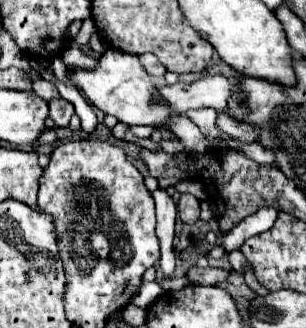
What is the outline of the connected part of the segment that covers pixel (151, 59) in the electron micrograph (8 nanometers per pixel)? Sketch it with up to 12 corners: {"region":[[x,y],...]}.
{"region":[[141,55],[139,61],[151,77],[165,77],[167,69],[155,55]]}

